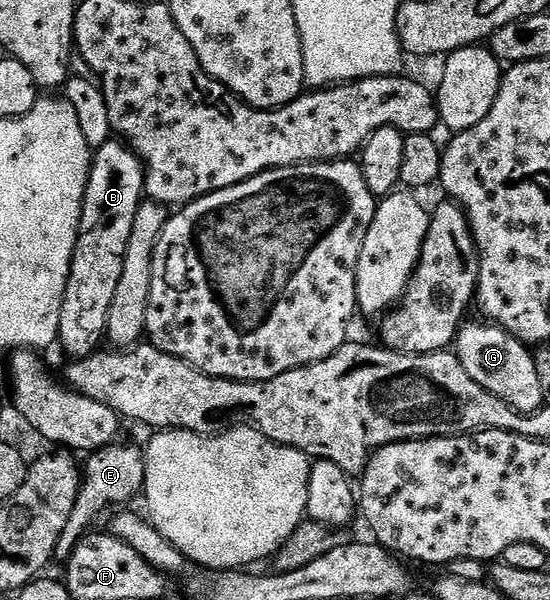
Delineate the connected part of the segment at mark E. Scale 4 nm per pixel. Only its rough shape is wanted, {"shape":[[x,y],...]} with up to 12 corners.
{"shape":[[115,443],[85,458],[82,490],[54,552],[70,560],[89,525],[146,484],[146,454]]}

